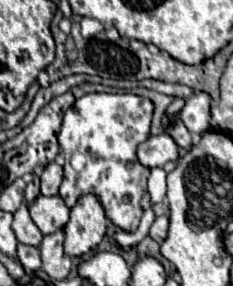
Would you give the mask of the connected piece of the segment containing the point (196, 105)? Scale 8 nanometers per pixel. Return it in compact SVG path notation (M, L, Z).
M193 93L185 103L181 111L181 121L191 133L203 135L205 131L209 131L209 121L211 121L209 103L211 103L211 97L207 93Z

